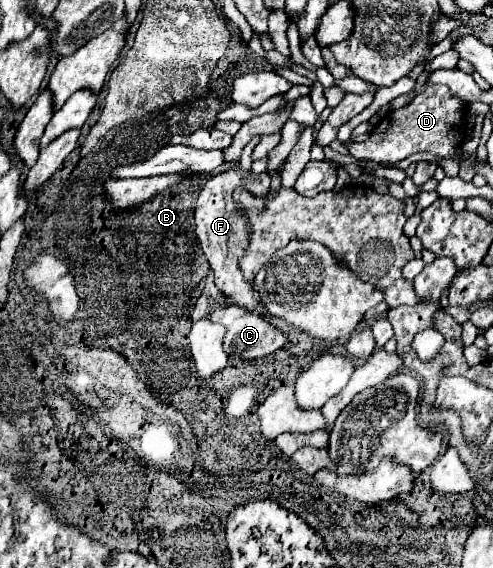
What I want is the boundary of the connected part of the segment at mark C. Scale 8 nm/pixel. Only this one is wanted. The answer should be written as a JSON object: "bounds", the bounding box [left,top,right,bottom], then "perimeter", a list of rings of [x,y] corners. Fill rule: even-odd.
{"bounds":[212,305,288,359],"perimeter":[[[236,305],[216,309],[212,313],[214,323],[226,325],[224,351],[238,359],[262,359],[276,353],[288,343],[288,337],[278,331],[264,315],[256,311],[244,311]]]}

